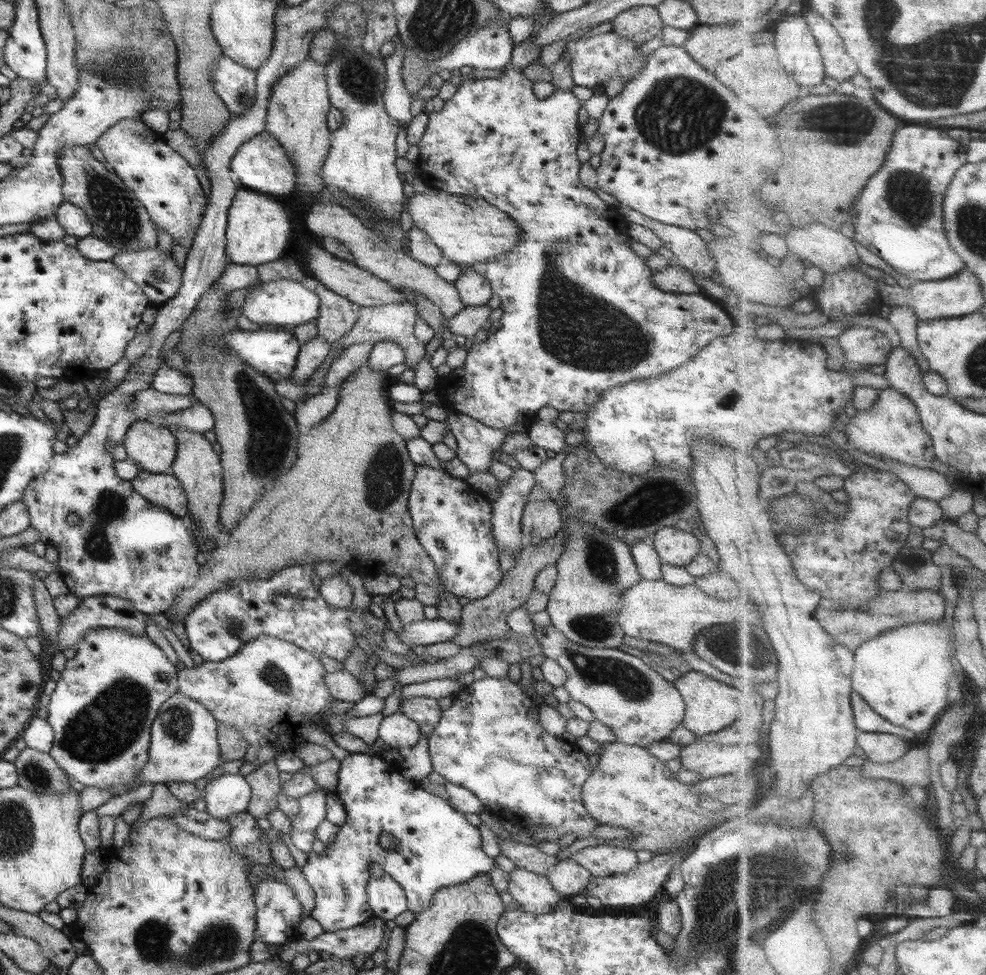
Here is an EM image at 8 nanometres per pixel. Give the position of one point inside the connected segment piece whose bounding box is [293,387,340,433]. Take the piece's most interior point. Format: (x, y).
(313, 410)

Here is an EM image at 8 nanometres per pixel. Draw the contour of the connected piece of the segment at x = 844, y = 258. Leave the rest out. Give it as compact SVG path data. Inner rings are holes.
M820 221L804 228L798 227L786 238L792 253L810 261L828 275L843 272L861 261L854 239Z

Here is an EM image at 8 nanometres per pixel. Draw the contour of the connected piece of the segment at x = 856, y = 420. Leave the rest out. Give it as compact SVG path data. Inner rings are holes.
M887 388L880 393L876 406L868 411L860 411L845 426L849 444L854 449L869 456L887 461L902 462L918 468L932 468L936 460L936 444L928 430L924 428L918 404L896 388Z

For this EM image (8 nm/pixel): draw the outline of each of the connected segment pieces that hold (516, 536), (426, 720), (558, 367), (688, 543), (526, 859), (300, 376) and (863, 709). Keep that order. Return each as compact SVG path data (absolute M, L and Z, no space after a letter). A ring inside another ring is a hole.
M516 468L510 481L502 487L498 500L492 503L492 535L498 543L499 553L512 551L518 554L522 549L521 518L527 505L526 498L536 484L532 471Z
M406 698L401 700L399 711L423 729L433 732L441 718L441 708L434 698Z
M508 62L508 66L502 71L503 76L498 78L464 81L457 88L456 94L450 100L445 101L442 110L427 113L428 123L422 139L417 144L419 155L415 161L420 177L429 189L437 189L452 195L479 197L510 216L510 219L520 227L521 234L519 234L518 241L511 252L498 256L497 260L492 260L491 263L461 266L462 272L475 271L490 282L492 292L500 298L502 328L496 334L488 337L485 342L476 342L467 352L464 365L452 369L447 377L439 378L435 388L442 407L472 417L493 429L508 429L522 421L530 423L535 420L536 412L544 406L551 406L560 411L584 412L590 407L590 404L594 404L596 400L600 399L600 395L604 391L608 391L616 385L648 379L648 377L676 369L692 359L712 340L729 336L740 329L749 319L748 316L734 316L728 313L718 304L717 300L713 300L703 293L676 294L666 292L652 283L653 272L646 265L647 260L630 249L631 242L629 241L631 239L626 227L629 223L624 221L615 207L608 206L594 191L586 188L578 178L581 164L576 156L576 148L578 148L582 136L581 129L578 127L578 110L583 102L570 90L556 90L544 99L537 98L532 91L533 82L525 76L522 69L515 67L512 62Z
M664 526L652 535L655 551L664 563L684 567L700 553L700 540L692 532Z
M500 839L500 852L514 862L518 868L544 875L558 862L556 855L546 854L536 846L522 844L516 840Z
M318 336L311 342L300 344L296 367L294 367L292 375L286 380L292 380L292 382L308 380L316 372L316 369L324 363L330 352L331 344Z
M855 690L853 697L856 719L861 732L889 733L899 735L908 741L918 738L918 733L904 727L904 725L894 724L881 716L858 691Z

